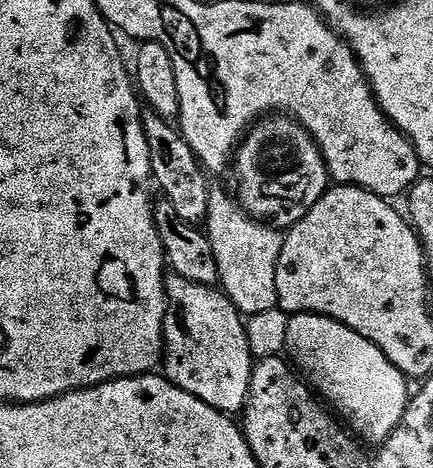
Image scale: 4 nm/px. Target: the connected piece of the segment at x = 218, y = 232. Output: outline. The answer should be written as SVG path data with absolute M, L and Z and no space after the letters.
M217 196L210 197L209 200L207 233L217 261L220 289L242 315L276 311L276 272L285 243L282 231L278 227L250 218L236 201L233 202Z

